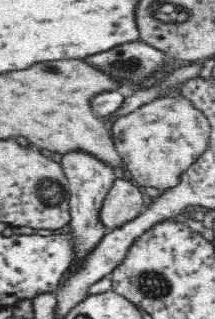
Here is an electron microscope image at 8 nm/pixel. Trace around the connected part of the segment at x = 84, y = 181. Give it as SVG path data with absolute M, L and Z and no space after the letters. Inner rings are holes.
M71 151L63 155L59 164L70 183L70 220L67 236L69 236L70 243L73 244L73 261L61 279L61 282L64 282L65 278L69 278L84 267L89 255L92 255L95 247L105 238L108 228L105 228L105 224L101 222L101 207L103 207L103 199L105 199L107 191L113 187L116 179L115 170L112 167L108 167L82 151Z

